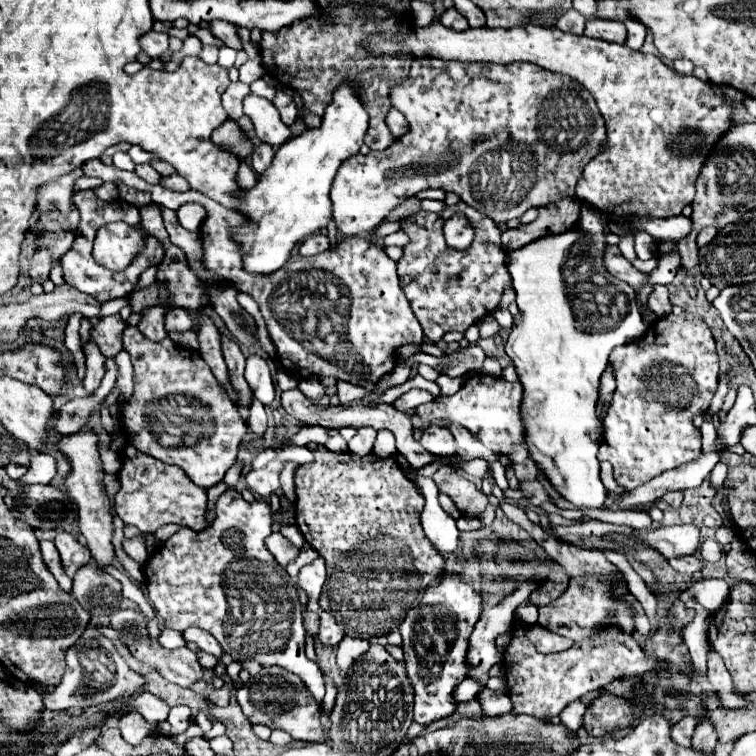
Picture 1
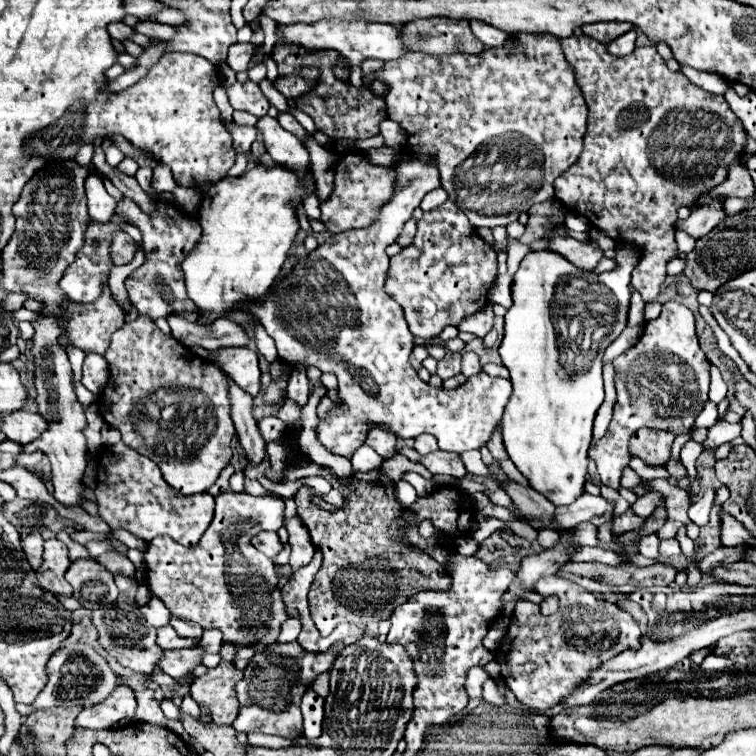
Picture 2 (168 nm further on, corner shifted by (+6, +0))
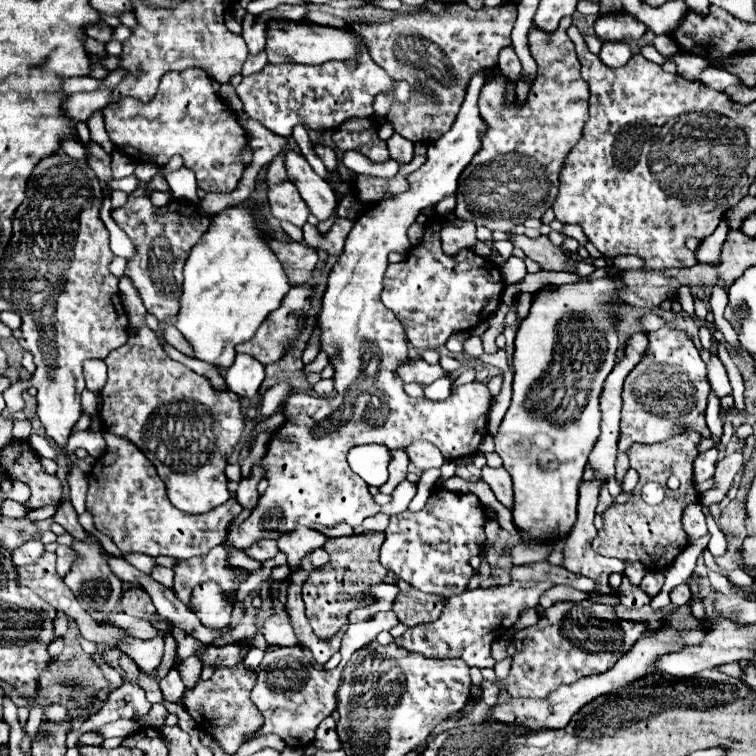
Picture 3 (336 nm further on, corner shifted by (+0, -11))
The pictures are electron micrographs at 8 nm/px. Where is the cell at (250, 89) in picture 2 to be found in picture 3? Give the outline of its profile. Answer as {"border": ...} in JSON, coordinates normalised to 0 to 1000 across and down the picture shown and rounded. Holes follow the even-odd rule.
{"border":[[[479,63],[466,79],[439,79],[423,87],[352,85],[347,95],[325,101],[312,124],[331,156],[347,161],[362,177],[384,180],[392,164],[405,164],[413,172],[444,172],[463,156],[489,156],[495,153],[497,127],[516,124],[521,116],[524,108]]]}

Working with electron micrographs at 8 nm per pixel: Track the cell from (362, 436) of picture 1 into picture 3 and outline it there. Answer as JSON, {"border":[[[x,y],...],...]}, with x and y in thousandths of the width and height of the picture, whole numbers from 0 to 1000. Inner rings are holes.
{"border":[[[521,595],[521,608],[516,611],[516,632],[503,646],[505,653],[519,653],[519,648],[537,632],[540,614],[542,614],[542,608],[537,608],[537,598],[534,595]]]}

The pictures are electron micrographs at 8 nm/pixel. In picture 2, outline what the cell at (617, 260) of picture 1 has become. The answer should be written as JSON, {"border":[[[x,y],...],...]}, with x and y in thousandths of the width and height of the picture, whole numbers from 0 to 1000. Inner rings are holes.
{"border":[[[733,313],[733,319],[728,321],[725,329],[743,335],[746,340],[751,340],[751,345],[757,345],[759,351],[767,351],[775,358],[786,358],[791,353],[791,348],[799,343],[799,332],[791,324],[767,321],[757,313],[751,313],[751,316]]]}

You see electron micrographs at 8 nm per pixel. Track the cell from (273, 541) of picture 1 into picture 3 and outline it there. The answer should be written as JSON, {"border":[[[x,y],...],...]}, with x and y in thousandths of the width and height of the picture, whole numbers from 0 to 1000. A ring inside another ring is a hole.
{"border":[[[341,714],[336,717],[331,725],[325,725],[325,733],[333,738],[333,741],[341,741],[341,743],[349,743],[349,741],[357,741],[368,733],[368,725],[365,725],[365,714]]]}

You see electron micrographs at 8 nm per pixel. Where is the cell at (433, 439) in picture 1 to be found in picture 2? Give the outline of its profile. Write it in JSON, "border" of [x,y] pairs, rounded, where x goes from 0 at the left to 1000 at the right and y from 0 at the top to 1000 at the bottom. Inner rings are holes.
{"border":[[[553,575],[548,594],[550,594],[556,602],[566,602],[566,599],[579,597],[579,583],[577,583],[574,575]]]}

